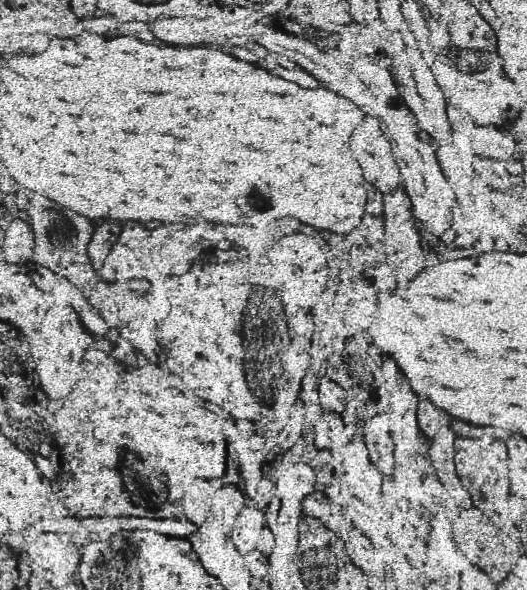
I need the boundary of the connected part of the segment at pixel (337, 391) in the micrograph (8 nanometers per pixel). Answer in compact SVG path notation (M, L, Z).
M327 377L319 385L319 405L323 411L333 411L333 413L343 413L345 409L343 389Z

